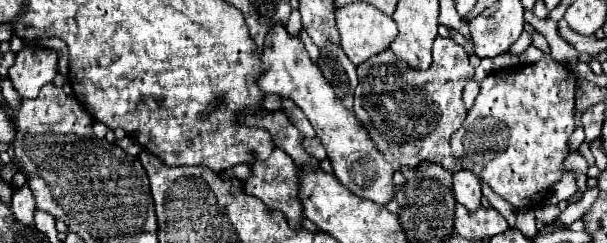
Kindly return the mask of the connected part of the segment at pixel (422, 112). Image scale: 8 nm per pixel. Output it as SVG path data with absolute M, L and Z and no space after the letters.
M436 37L434 47L432 47L434 61L430 69L426 71L416 71L408 65L396 63L380 63L380 59L370 59L358 67L358 89L354 93L354 113L356 119L360 119L362 127L368 131L370 139L376 143L378 151L384 155L386 161L394 163L398 161L402 167L416 167L420 161L436 161L450 169L452 173L460 171L458 159L450 153L450 135L462 127L464 117L466 117L466 107L462 101L462 89L466 81L474 75L474 69L468 63L468 53L464 51L462 45L458 45L454 39L446 37Z

